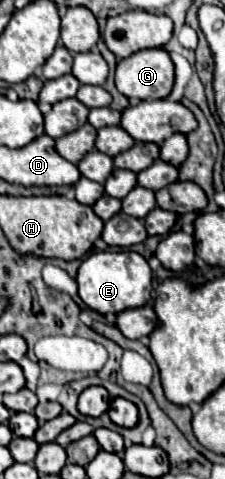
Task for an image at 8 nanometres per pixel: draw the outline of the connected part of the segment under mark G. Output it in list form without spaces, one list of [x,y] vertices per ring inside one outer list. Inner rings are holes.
[[[163,48],[139,50],[117,64],[115,86],[127,98],[167,98],[173,88],[173,62]]]

